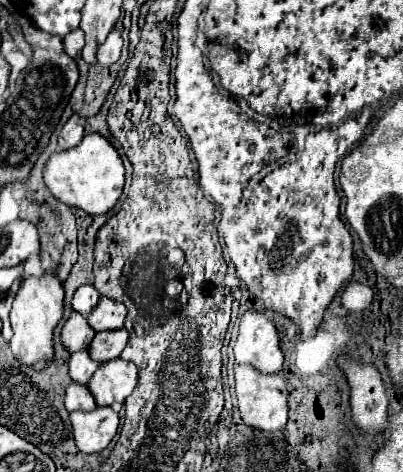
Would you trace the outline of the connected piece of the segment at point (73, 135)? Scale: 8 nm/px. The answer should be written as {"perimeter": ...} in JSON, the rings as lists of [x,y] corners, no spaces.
{"perimeter":[[[74,113],[62,127],[58,135],[58,145],[60,149],[72,149],[82,141],[82,137],[84,137],[84,125],[80,123],[80,115]]]}

